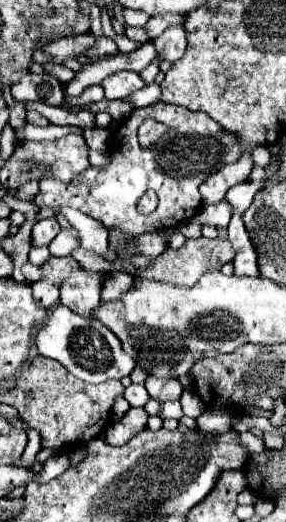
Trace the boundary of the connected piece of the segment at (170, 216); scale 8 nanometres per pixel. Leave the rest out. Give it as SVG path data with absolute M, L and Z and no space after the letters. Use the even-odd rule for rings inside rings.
M156 102L144 108L134 108L132 114L120 124L114 134L114 146L110 148L110 166L96 168L90 166L74 184L62 184L56 178L40 180L40 194L36 196L36 204L44 206L70 206L76 208L94 220L102 222L108 230L116 228L128 232L128 242L118 250L118 256L134 252L136 238L144 232L166 230L190 220L200 210L200 194L198 186L224 164L232 164L240 160L242 144L236 134L224 132L220 124L216 124L204 112L192 112L182 106ZM144 118L158 118L162 124L170 128L166 136L154 148L142 148L136 142L136 130ZM152 188L158 194L158 208L152 214L136 214L136 202L140 194Z

